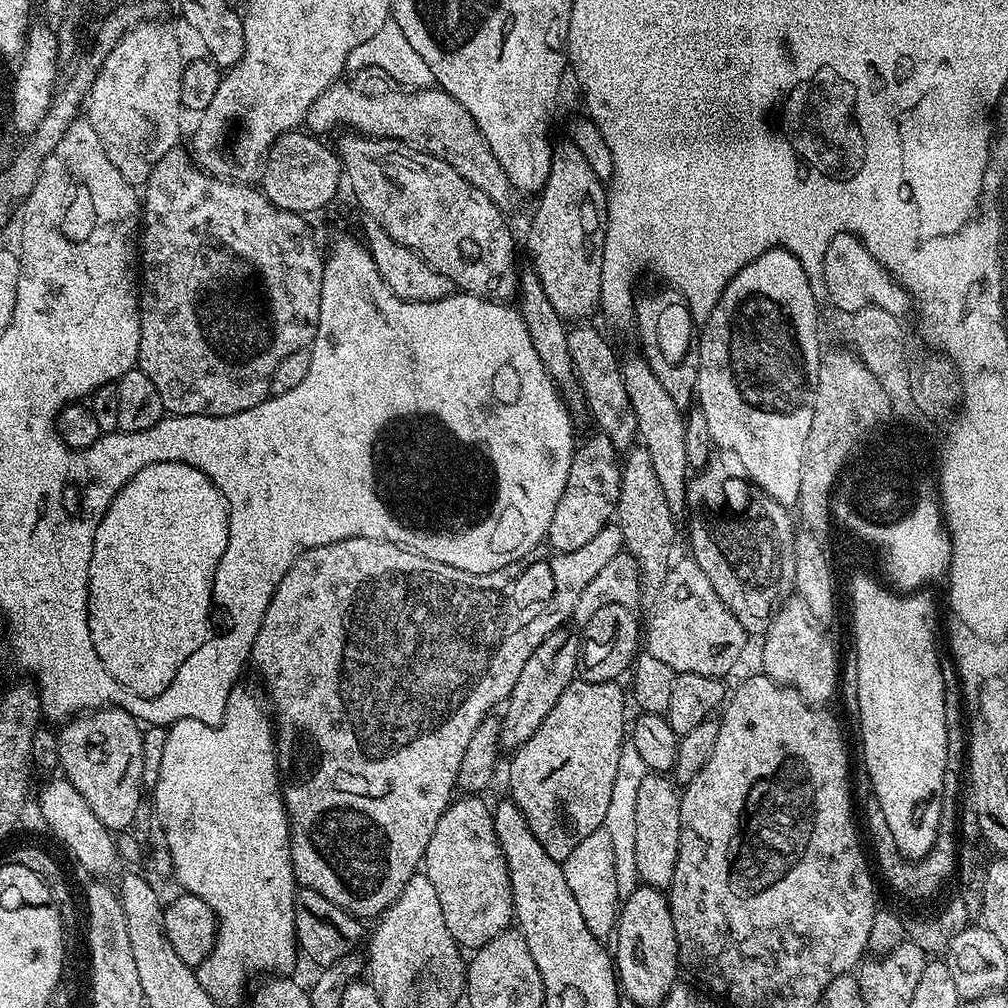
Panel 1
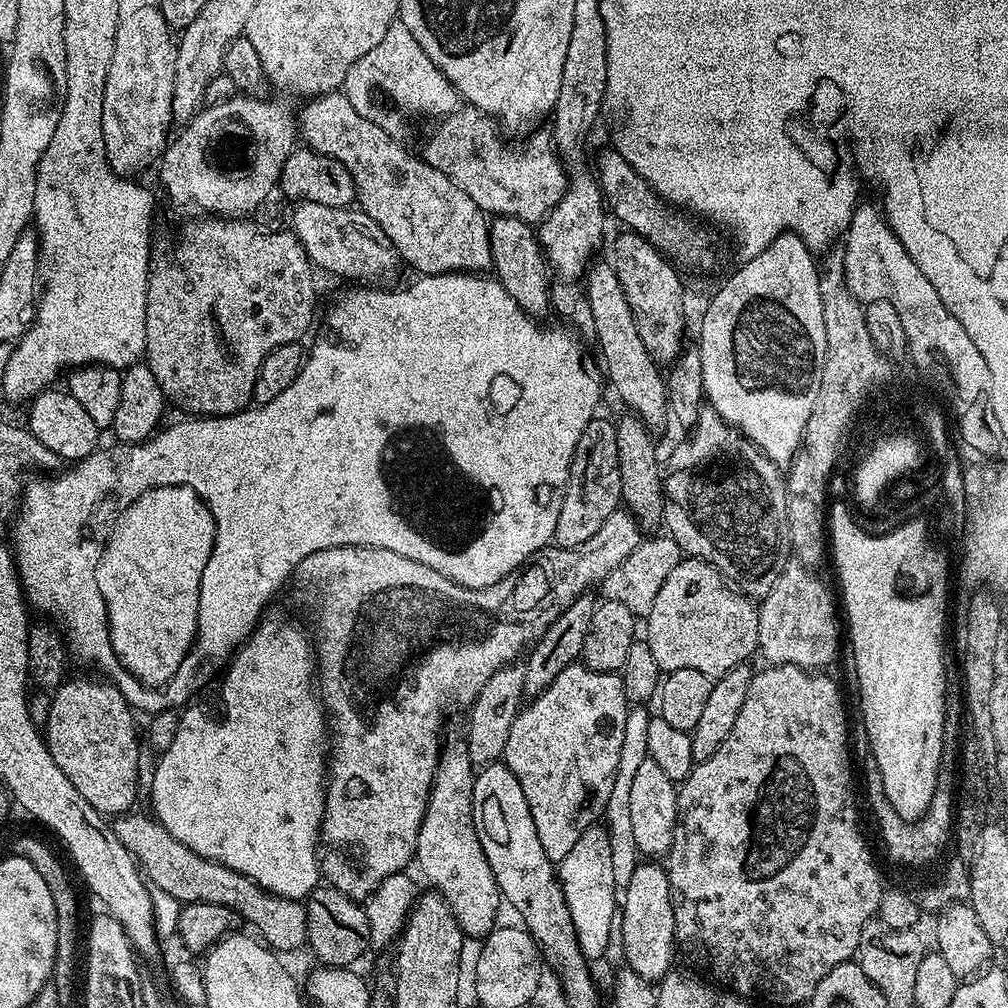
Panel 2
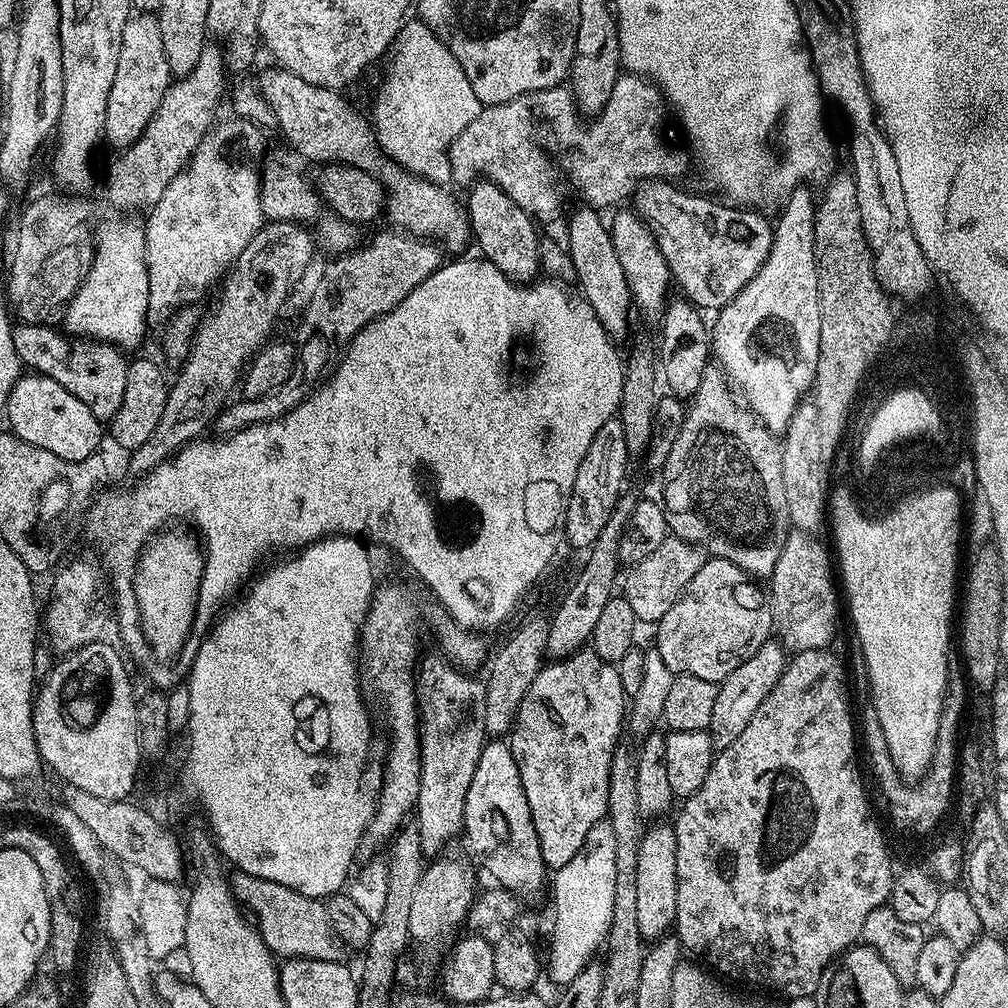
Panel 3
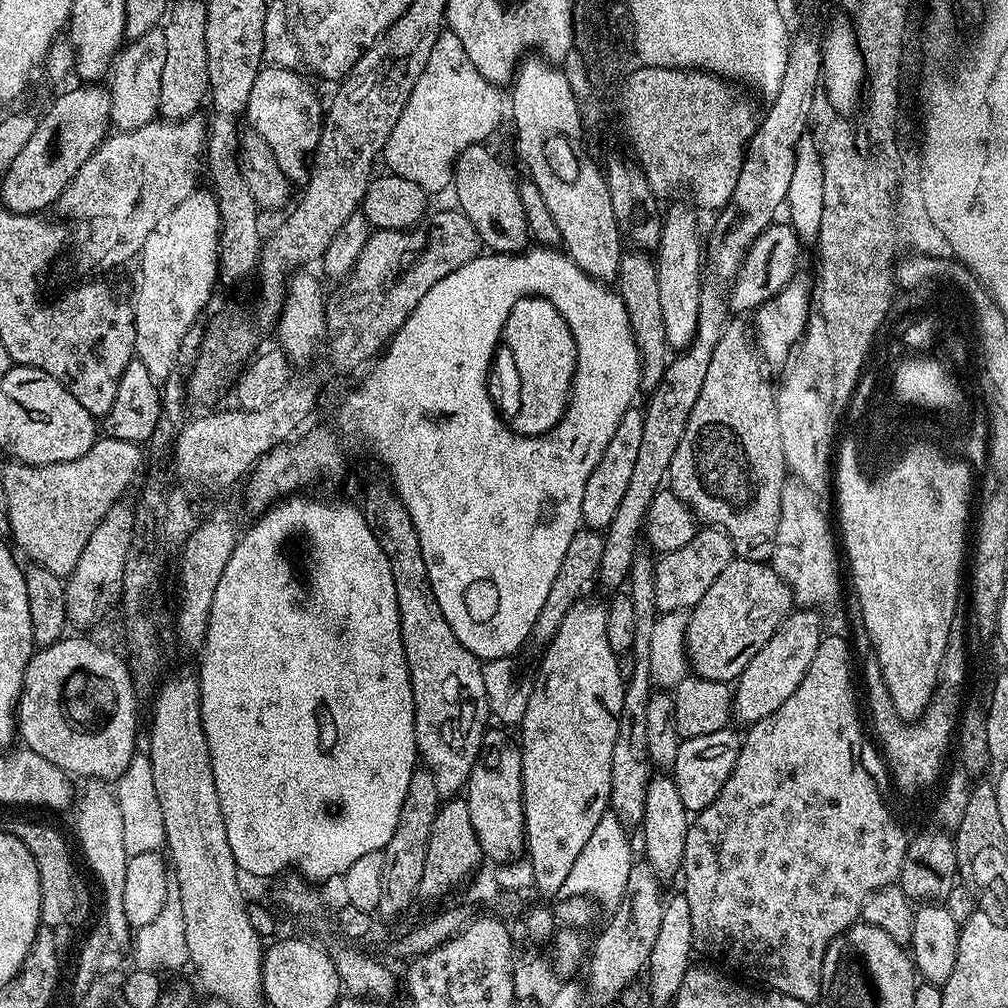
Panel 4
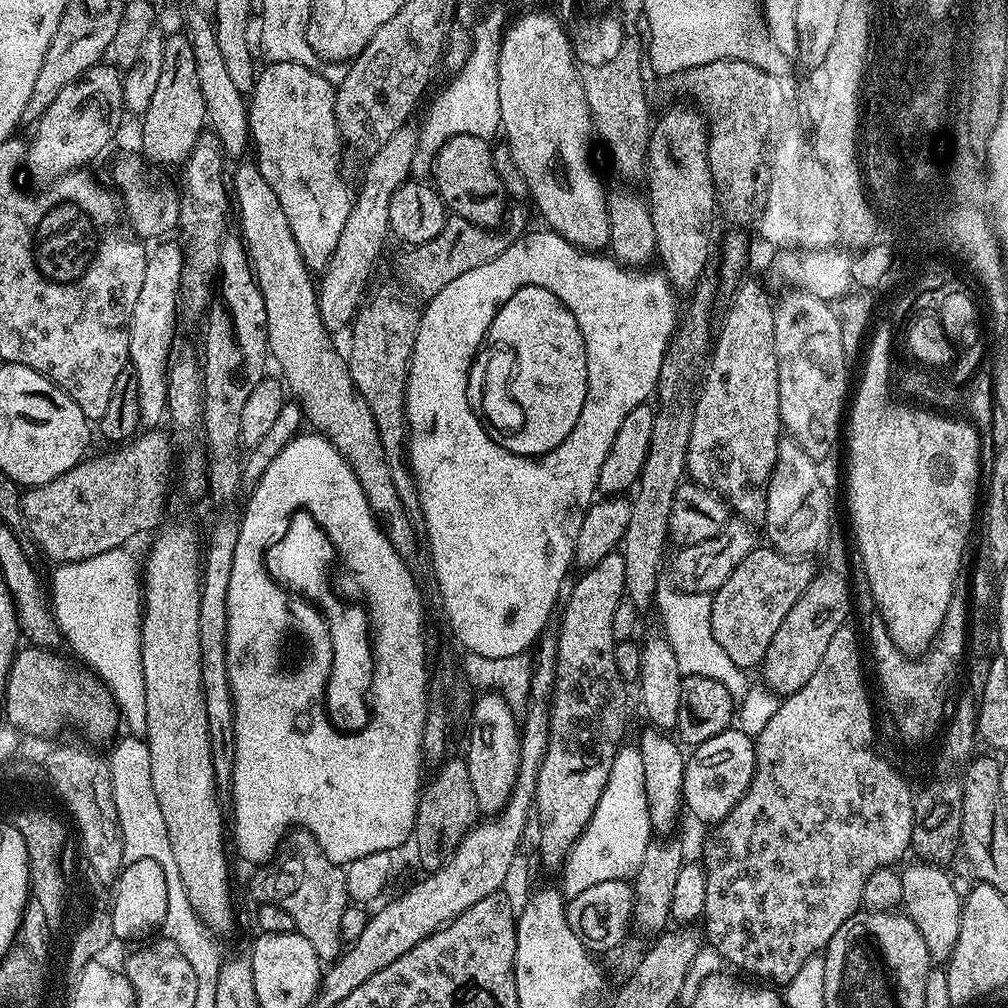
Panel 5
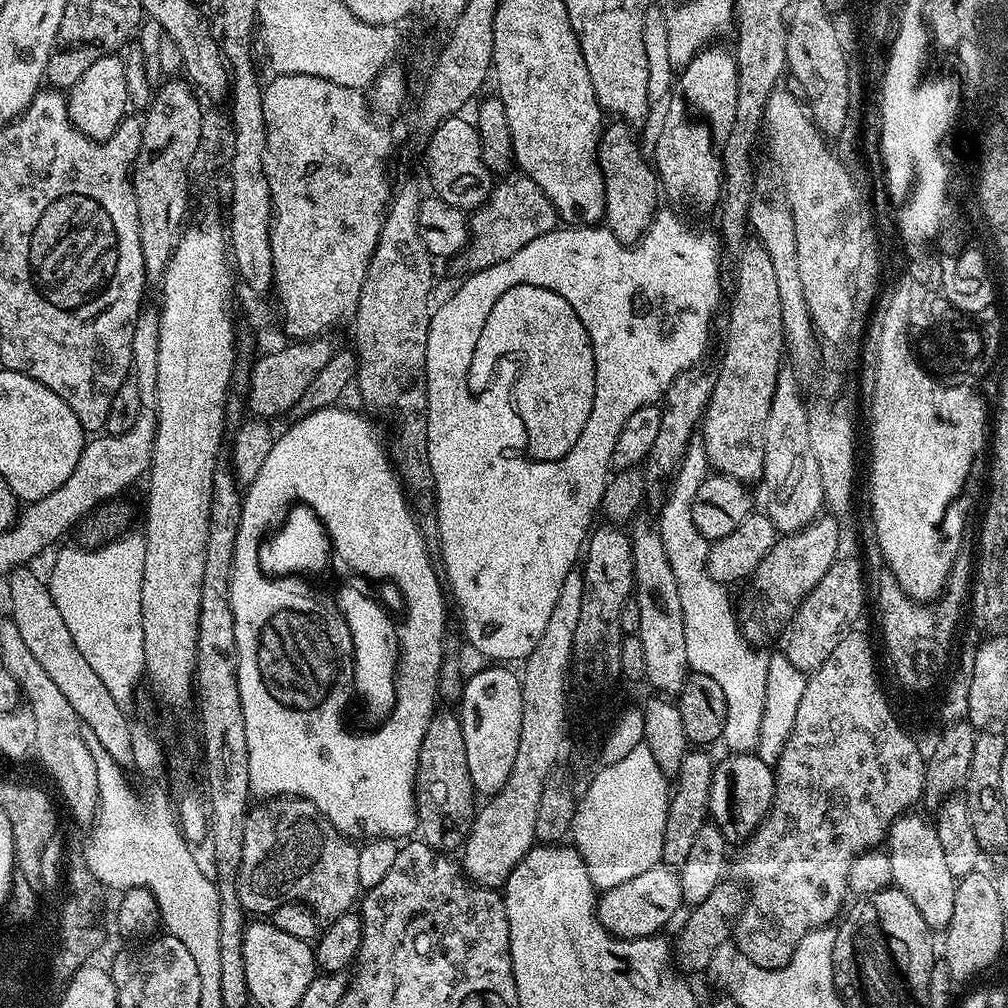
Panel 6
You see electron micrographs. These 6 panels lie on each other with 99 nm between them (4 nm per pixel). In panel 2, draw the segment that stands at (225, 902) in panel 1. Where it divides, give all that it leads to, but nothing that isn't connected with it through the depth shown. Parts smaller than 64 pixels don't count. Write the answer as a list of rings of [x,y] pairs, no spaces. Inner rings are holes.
[[[271,612],[261,619],[251,636],[236,649],[223,669],[225,672],[224,681],[220,684],[220,716],[215,716],[204,708],[185,707],[180,712],[178,735],[175,736],[174,742],[170,742],[166,751],[159,753],[151,811],[167,832],[174,834],[178,842],[190,846],[190,850],[194,850],[199,856],[205,856],[207,860],[216,860],[230,870],[244,874],[246,878],[258,882],[258,886],[276,896],[303,901],[322,880],[322,856],[318,851],[318,845],[320,824],[324,821],[326,773],[330,768],[326,759],[330,752],[330,724],[326,719],[326,709],[318,691],[318,657],[314,651],[313,637],[309,633],[308,637],[294,621],[287,620],[282,613]]]

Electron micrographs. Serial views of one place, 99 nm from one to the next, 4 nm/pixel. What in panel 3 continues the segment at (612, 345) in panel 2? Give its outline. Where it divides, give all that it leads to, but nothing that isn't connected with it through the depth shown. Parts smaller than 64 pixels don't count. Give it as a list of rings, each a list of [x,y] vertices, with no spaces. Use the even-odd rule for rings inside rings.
[[[580,206],[568,220],[566,247],[574,262],[575,283],[580,284],[579,295],[591,306],[594,314],[598,314],[606,334],[613,341],[620,342],[628,332],[628,315],[633,315],[634,305],[622,262],[618,262],[618,250],[614,250],[609,225],[600,216],[603,215],[597,209]]]

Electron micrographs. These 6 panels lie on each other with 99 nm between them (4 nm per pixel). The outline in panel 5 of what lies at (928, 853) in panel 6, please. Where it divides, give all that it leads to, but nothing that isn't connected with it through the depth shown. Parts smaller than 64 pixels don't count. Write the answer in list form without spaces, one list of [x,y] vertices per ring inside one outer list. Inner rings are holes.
[[[920,862],[912,864],[900,872],[902,878],[902,898],[900,904],[905,916],[918,926],[918,934],[922,934],[922,942],[926,942],[926,950],[930,954],[933,965],[947,965],[952,956],[954,942],[958,942],[958,930],[962,930],[962,897],[954,890],[952,876],[944,873],[939,864]]]

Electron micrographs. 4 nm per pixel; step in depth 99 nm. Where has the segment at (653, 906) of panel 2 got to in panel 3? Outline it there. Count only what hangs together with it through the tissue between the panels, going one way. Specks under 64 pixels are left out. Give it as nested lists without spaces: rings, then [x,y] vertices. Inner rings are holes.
[[[656,822],[653,826],[645,827],[644,837],[642,842],[638,846],[638,930],[641,935],[644,936],[645,941],[655,942],[660,939],[661,936],[665,935],[673,927],[676,919],[676,907],[678,906],[678,874],[676,873],[676,829],[671,823],[660,824],[664,822]]]

